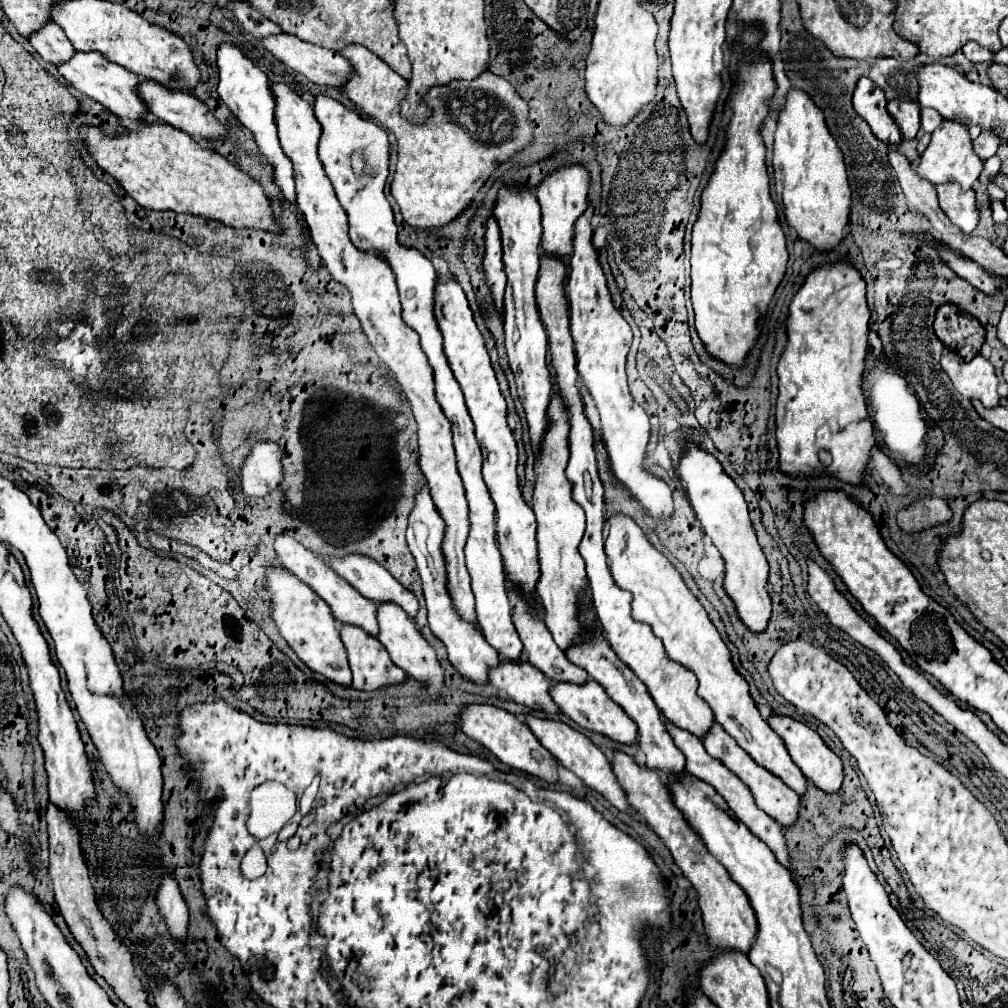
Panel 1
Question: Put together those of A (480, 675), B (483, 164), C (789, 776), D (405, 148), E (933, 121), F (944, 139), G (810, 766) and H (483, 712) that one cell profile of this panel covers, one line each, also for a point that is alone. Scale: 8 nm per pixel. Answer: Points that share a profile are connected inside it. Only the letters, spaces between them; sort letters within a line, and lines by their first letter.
A
B D
C
E
F
G
H

